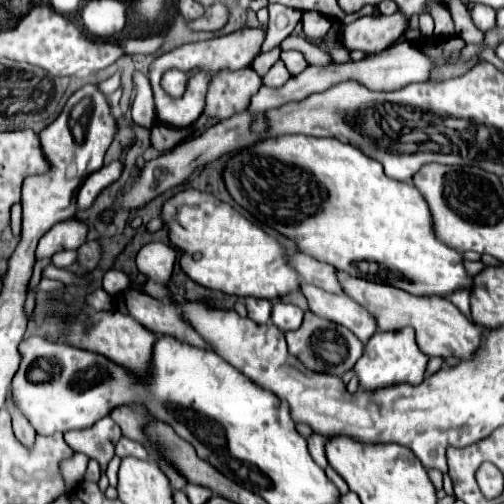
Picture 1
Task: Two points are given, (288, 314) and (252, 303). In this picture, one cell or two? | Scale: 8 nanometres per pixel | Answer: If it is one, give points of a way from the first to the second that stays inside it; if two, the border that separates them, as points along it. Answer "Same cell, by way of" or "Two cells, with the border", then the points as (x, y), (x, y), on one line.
Two cells, with the border (270, 322), (274, 302)

